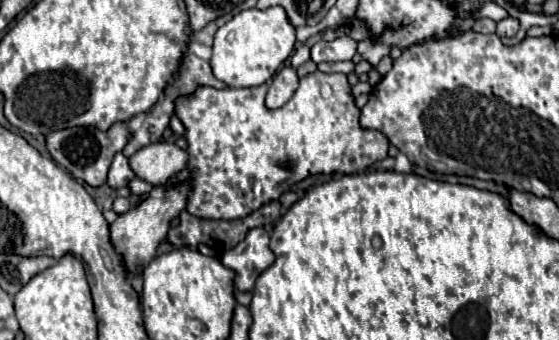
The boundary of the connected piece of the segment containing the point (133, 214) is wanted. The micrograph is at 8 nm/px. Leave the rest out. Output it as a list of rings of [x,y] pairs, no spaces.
[[[161,185],[161,187],[153,187],[149,193],[149,199],[145,203],[141,203],[139,207],[131,209],[129,213],[123,213],[115,219],[115,223],[111,223],[111,241],[115,245],[115,249],[123,255],[125,265],[129,269],[129,277],[135,271],[135,267],[147,267],[149,261],[153,259],[159,243],[165,239],[167,231],[169,231],[169,221],[181,211],[185,209],[185,201],[187,201],[187,185],[179,185],[179,187],[171,187],[171,185]]]

